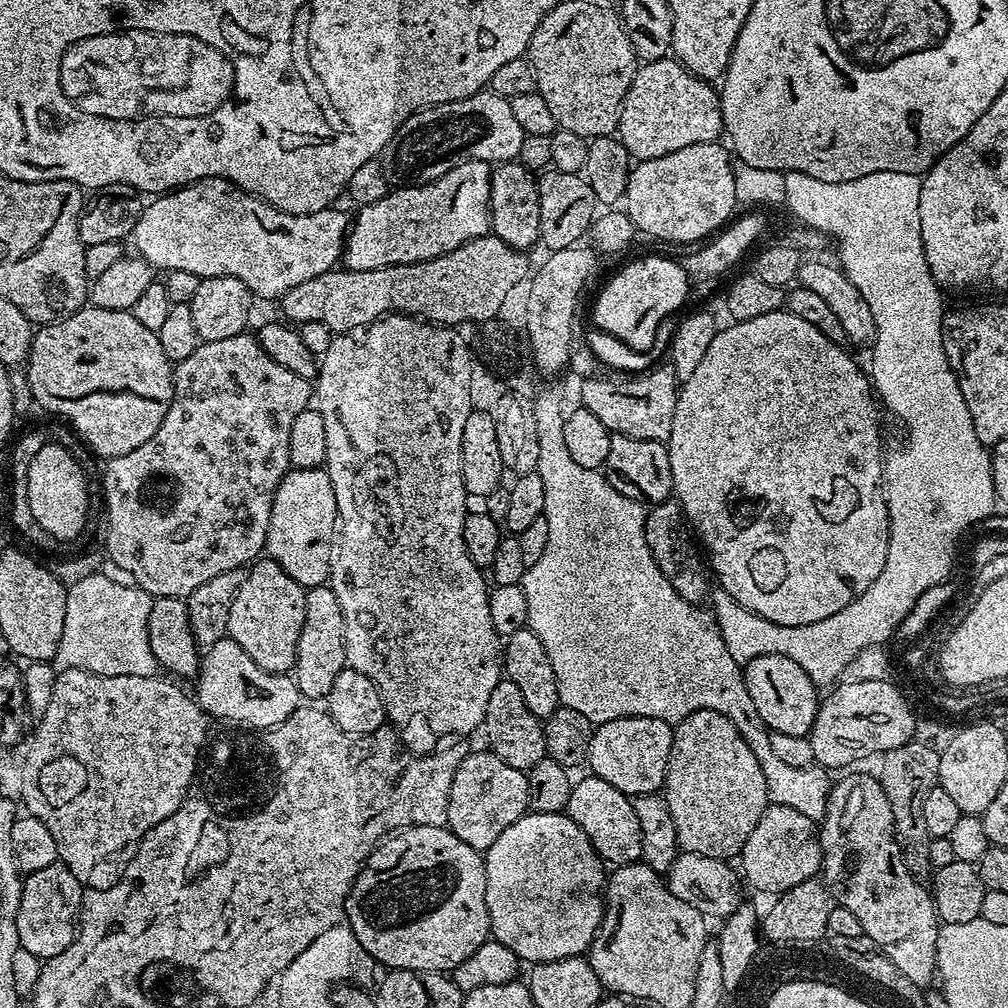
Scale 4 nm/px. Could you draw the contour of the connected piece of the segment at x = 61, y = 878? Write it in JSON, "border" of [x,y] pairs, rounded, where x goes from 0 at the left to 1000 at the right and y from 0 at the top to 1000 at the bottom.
{"border":[[[54,856],[43,863],[34,863],[23,870],[18,899],[18,931],[20,939],[39,948],[41,953],[62,946],[75,932],[81,892],[81,874],[69,867],[67,860]]]}

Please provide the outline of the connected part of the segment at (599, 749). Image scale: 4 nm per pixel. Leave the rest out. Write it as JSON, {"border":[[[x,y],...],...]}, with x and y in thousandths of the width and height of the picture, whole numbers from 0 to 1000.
{"border":[[[618,710],[600,718],[590,719],[581,755],[586,769],[613,780],[623,790],[645,790],[654,787],[663,767],[667,743],[668,719],[657,712]]]}

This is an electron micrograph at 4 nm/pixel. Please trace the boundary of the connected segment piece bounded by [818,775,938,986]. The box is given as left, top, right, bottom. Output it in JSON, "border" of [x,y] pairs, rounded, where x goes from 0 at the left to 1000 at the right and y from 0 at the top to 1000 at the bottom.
{"border":[[[868,769],[865,770],[837,770],[832,775],[826,777],[825,783],[821,786],[821,795],[819,796],[819,804],[817,805],[816,813],[812,817],[812,832],[813,834],[813,844],[815,846],[815,869],[819,874],[828,896],[834,901],[843,903],[851,910],[851,915],[855,915],[855,923],[857,928],[861,929],[869,936],[870,940],[879,946],[879,950],[883,950],[883,954],[887,954],[887,958],[891,958],[891,962],[895,962],[895,966],[899,966],[899,970],[903,970],[903,974],[920,978],[924,972],[930,967],[929,959],[929,931],[931,928],[931,910],[929,907],[929,897],[925,894],[924,884],[920,880],[917,881],[912,872],[906,869],[905,864],[899,859],[899,855],[893,846],[893,836],[889,834],[889,824],[887,823],[887,812],[883,804],[883,796],[879,796],[879,784],[875,784],[872,773]]]}

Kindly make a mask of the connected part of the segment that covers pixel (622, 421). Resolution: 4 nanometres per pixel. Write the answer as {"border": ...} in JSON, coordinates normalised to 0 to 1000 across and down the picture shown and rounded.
{"border":[[[647,363],[642,368],[634,371],[591,371],[580,376],[575,385],[574,400],[587,411],[593,411],[597,423],[601,423],[604,429],[613,433],[624,433],[625,435],[641,435],[642,437],[657,437],[662,438],[669,423],[669,407],[671,396],[675,390],[676,378],[671,375],[671,368],[666,363]]]}

